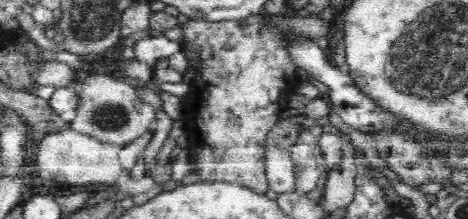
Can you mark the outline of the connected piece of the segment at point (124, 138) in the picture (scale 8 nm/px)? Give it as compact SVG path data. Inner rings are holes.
M99 71L79 73L76 84L79 89L79 107L68 128L83 135L93 137L103 144L124 147L145 132L151 130L156 122L157 112L151 104L145 103L138 91L122 80L110 77Z

